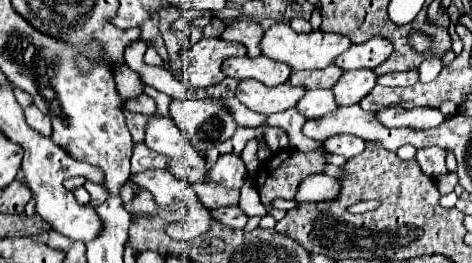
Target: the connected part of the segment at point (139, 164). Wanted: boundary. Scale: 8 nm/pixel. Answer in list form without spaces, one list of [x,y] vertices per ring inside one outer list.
[[[138,144],[134,148],[134,154],[132,154],[132,174],[138,174],[138,172],[144,172],[144,170],[150,170],[150,168],[168,168],[168,160],[160,160],[160,156],[140,156],[140,150],[138,150]]]

